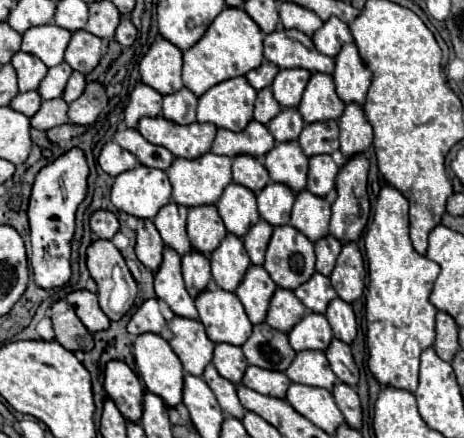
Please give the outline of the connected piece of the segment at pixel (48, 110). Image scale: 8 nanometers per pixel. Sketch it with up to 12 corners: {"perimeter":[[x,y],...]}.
{"perimeter":[[63,98],[41,102],[31,126],[49,130],[67,120]]}

